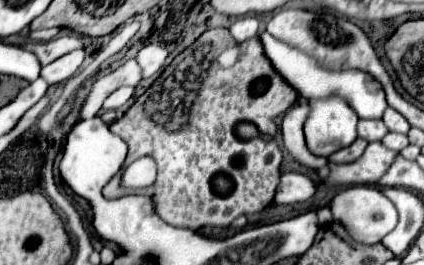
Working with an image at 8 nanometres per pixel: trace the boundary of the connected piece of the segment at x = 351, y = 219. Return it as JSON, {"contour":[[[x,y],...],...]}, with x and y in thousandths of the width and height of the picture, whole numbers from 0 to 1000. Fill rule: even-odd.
{"contour":[[[823,698],[800,713],[785,736],[776,781],[785,804],[785,834],[804,842],[842,917],[861,917],[861,925],[894,917],[932,857],[932,826],[936,826],[932,774],[894,713],[870,698]]]}

